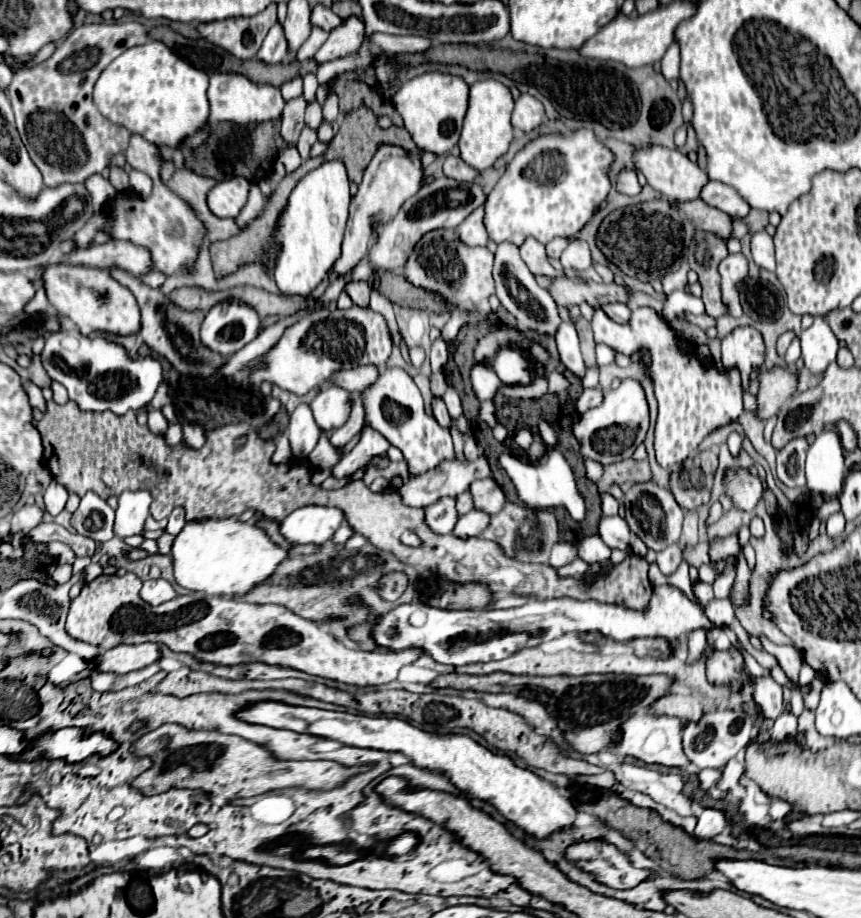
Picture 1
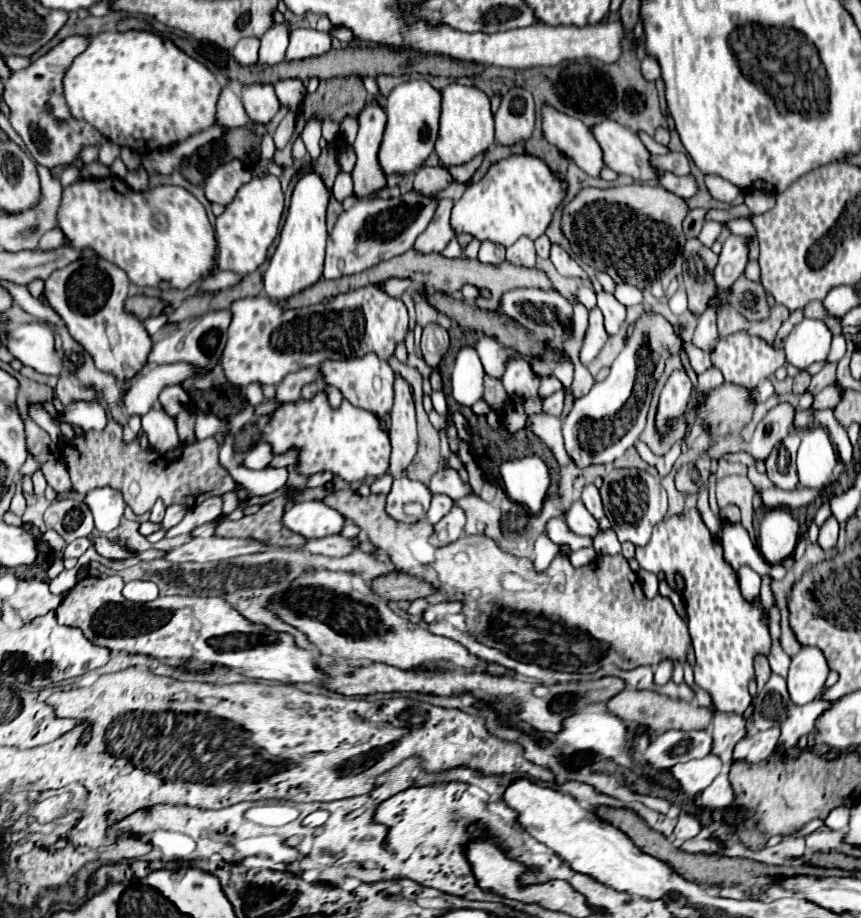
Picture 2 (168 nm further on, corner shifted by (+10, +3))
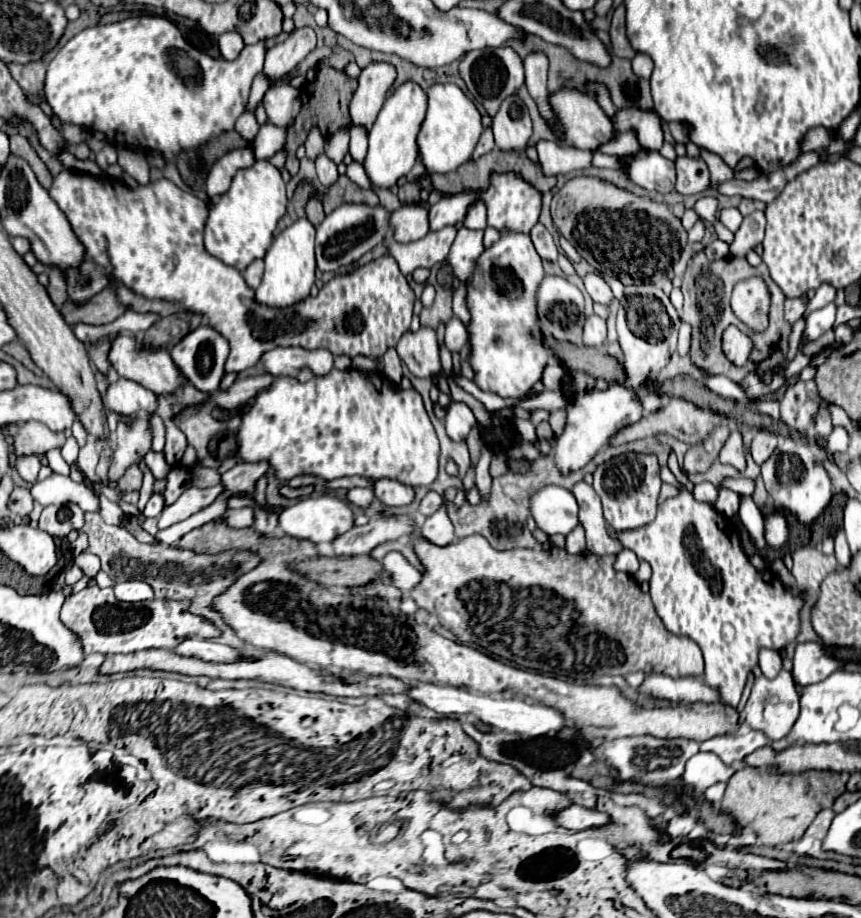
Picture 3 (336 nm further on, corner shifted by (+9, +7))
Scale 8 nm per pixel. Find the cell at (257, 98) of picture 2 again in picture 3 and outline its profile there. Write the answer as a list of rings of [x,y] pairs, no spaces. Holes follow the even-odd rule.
[[[289,84],[271,86],[263,98],[269,122],[275,126],[289,126],[299,112],[299,90]]]

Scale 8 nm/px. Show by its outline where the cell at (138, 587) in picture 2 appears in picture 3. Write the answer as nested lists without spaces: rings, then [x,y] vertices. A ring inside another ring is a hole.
[[[129,580],[115,584],[115,594],[123,602],[143,602],[143,600],[153,600],[153,588],[145,582],[139,580]]]

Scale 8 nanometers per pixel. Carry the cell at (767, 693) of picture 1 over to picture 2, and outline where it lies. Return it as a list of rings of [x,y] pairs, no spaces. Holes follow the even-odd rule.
[[[696,508],[658,522],[656,530],[652,532],[650,542],[642,548],[636,548],[636,560],[642,570],[662,572],[672,590],[676,590],[676,574],[682,576],[684,588],[680,594],[682,594],[682,600],[686,606],[686,622],[688,622],[694,652],[696,652],[694,680],[702,690],[706,690],[710,694],[714,710],[742,714],[748,708],[748,704],[752,702],[752,696],[748,692],[748,684],[750,684],[750,680],[756,678],[754,658],[760,654],[766,656],[772,646],[772,638],[770,638],[768,624],[764,622],[764,608],[760,604],[760,598],[748,602],[742,596],[736,570],[730,564],[726,564],[722,544],[710,534],[710,530],[706,528],[706,524]]]

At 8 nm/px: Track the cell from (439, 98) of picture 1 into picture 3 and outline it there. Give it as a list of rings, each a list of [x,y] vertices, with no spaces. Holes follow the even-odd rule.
[[[415,82],[401,84],[383,104],[377,122],[373,124],[373,130],[369,132],[369,152],[365,160],[365,172],[371,178],[373,186],[389,188],[399,178],[407,176],[415,162],[419,160],[419,144],[417,136],[421,130],[421,124],[427,114],[427,94],[425,90]]]

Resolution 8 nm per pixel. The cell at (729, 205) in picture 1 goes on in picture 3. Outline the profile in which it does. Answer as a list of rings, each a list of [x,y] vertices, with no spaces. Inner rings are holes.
[[[645,150],[633,158],[623,158],[629,162],[629,176],[635,184],[657,190],[657,192],[675,192],[675,164],[663,158],[659,152]]]

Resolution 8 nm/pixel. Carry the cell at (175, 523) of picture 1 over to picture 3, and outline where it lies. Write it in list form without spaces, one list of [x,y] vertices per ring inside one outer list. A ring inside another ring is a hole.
[[[151,494],[151,498],[149,498],[143,514],[145,514],[147,518],[149,518],[149,516],[159,516],[161,510],[163,510],[163,496],[161,496],[161,494]]]

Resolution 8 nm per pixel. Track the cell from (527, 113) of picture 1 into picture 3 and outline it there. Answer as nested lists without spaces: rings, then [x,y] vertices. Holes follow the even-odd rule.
[[[511,94],[493,118],[493,134],[499,150],[523,150],[531,138],[531,116],[525,102]]]

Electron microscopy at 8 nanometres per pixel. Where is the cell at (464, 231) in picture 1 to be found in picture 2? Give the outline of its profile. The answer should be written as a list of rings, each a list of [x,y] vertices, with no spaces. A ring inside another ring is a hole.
[[[442,198],[440,206],[436,206],[436,214],[432,222],[428,224],[428,230],[420,234],[414,242],[414,250],[420,254],[430,254],[430,252],[440,252],[452,238],[454,232],[450,228],[450,210],[452,210],[452,200]]]

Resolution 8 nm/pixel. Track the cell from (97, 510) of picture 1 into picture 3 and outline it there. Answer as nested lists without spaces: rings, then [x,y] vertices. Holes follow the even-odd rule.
[[[77,504],[47,506],[39,518],[39,528],[57,538],[65,538],[69,536],[69,532],[81,530],[83,524],[85,524],[85,514]]]

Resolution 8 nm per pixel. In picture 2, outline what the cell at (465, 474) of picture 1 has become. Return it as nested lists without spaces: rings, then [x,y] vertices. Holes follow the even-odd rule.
[[[384,474],[384,476],[380,476],[380,478],[376,478],[376,480],[372,482],[370,492],[376,492],[376,494],[388,494],[390,486],[392,486],[392,478],[390,478],[388,474]]]

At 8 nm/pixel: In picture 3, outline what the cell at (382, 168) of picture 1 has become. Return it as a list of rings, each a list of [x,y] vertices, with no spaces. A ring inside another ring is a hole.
[[[385,62],[371,64],[361,70],[359,88],[355,90],[351,100],[353,126],[361,126],[367,132],[371,130],[377,120],[377,114],[381,112],[385,94],[395,82],[395,76],[395,68]]]

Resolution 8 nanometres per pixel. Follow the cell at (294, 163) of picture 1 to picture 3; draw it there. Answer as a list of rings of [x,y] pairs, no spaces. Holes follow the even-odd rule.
[[[251,112],[241,114],[239,120],[235,122],[235,130],[237,130],[245,140],[253,142],[253,140],[257,138],[257,134],[259,134],[259,124],[257,124],[255,114],[251,114]]]

